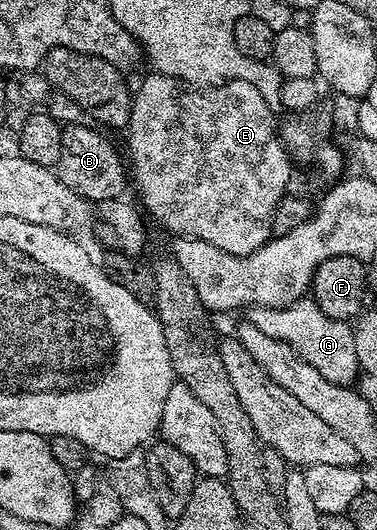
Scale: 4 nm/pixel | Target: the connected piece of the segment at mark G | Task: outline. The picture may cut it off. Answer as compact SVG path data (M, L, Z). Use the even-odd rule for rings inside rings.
M313 296L301 297L296 303L285 305L282 309L255 305L249 310L248 320L260 327L264 335L272 335L272 339L280 339L291 345L305 361L316 367L316 371L320 371L320 375L324 375L324 379L350 387L355 384L354 380L360 377L354 325L349 321L337 321L324 315Z

